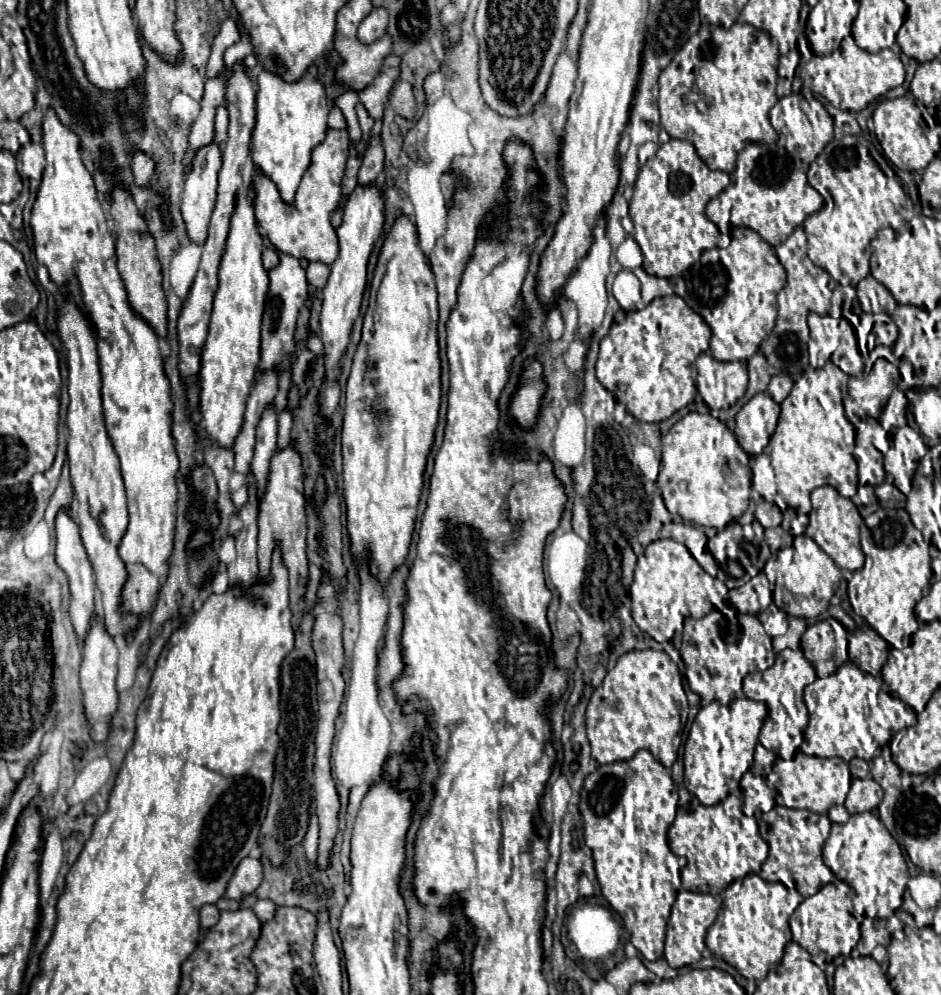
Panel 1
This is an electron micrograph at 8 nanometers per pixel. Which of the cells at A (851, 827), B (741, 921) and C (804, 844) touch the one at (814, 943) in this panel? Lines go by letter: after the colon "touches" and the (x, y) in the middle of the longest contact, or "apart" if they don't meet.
A: touches (851, 902)
B: touches (789, 920)
C: touches (818, 891)

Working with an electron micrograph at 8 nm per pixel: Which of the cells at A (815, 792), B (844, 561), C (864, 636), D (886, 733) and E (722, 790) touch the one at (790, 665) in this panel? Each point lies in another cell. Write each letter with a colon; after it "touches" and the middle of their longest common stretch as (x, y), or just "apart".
A: touches (788, 759)
B: apart
C: apart
D: touches (807, 711)
E: touches (766, 713)

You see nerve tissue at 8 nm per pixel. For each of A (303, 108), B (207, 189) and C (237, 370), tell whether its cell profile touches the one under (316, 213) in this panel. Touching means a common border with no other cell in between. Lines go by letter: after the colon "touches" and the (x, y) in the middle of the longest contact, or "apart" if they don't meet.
A: touches (301, 178)
B: apart
C: touches (254, 210)

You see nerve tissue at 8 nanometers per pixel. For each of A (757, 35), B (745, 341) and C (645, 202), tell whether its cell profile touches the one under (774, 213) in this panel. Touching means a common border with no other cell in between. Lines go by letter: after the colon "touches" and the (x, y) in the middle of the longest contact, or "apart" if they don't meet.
A: touches (746, 146)
B: touches (756, 232)
C: touches (710, 219)

